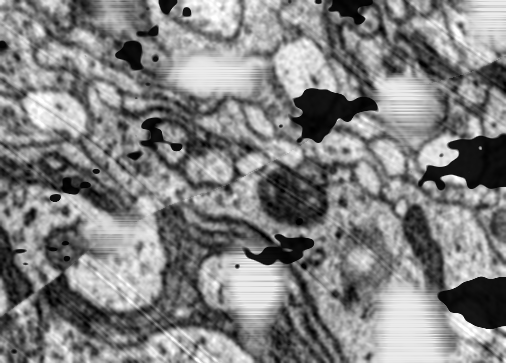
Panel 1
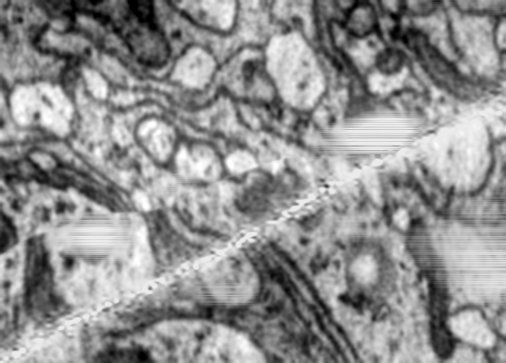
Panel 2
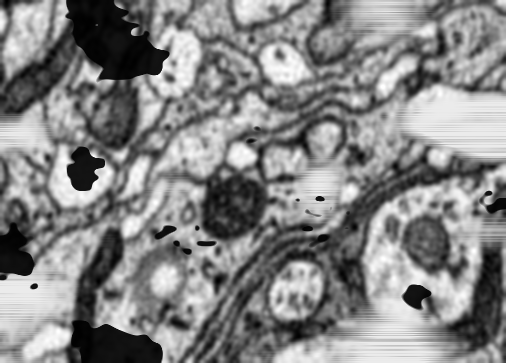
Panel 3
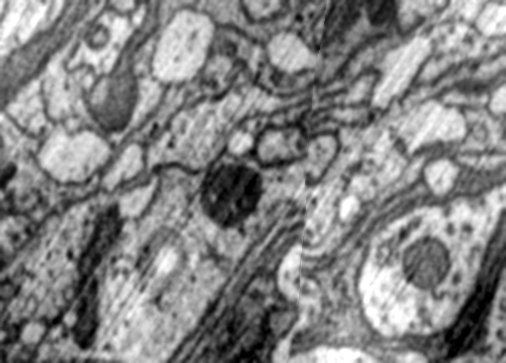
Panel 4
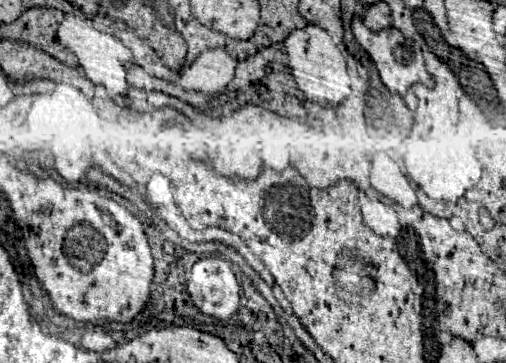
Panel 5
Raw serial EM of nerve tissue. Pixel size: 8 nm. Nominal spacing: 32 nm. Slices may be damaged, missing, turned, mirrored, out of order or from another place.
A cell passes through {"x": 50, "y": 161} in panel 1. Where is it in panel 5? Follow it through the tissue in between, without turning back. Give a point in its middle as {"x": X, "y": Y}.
{"x": 73, "y": 155}

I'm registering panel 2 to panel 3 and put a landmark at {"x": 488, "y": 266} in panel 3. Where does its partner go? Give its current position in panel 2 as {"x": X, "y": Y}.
{"x": 37, "y": 255}

